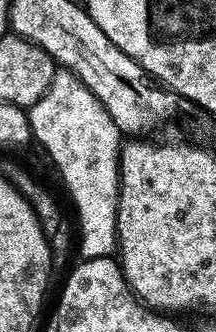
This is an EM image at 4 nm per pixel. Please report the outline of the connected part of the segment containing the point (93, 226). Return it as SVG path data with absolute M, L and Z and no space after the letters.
M59 68L55 72L48 91L44 91L42 98L29 106L30 132L35 142L46 148L48 156L54 160L70 197L74 200L74 209L78 212L78 233L82 238L77 238L76 249L82 252L83 258L108 257L115 252L118 244L118 154L124 144L123 134L119 133L112 115L84 87L84 83L74 73Z

